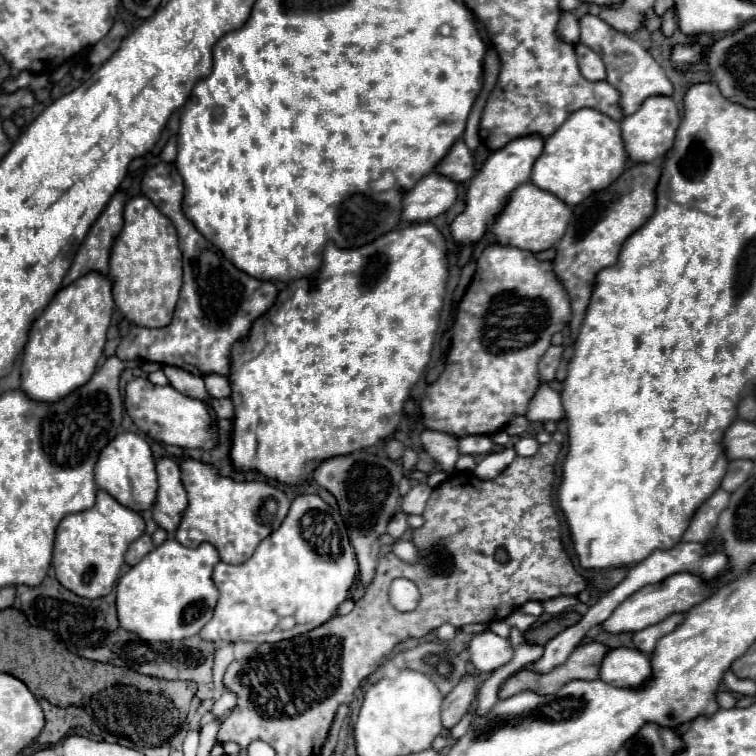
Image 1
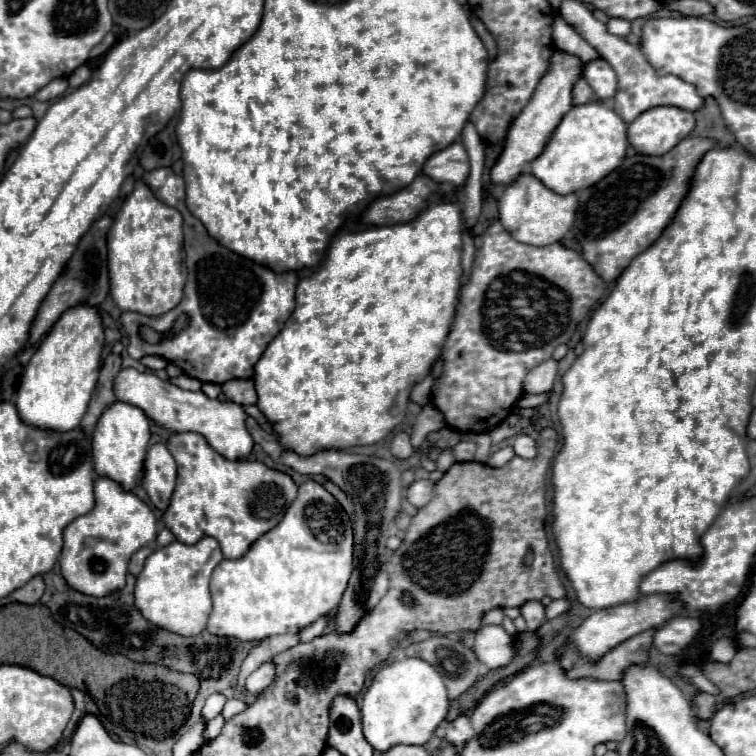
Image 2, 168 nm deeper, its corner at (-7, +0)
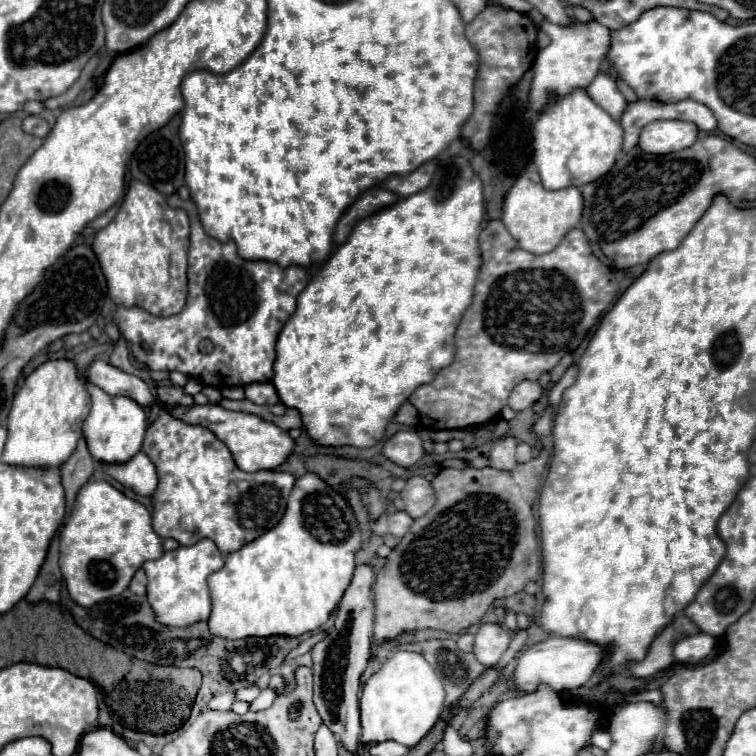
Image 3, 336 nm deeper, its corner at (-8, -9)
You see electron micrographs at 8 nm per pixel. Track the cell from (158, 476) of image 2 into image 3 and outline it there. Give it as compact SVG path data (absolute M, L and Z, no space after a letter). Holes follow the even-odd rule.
M143 451L123 465L101 465L101 469L109 473L113 479L117 479L121 485L125 485L127 489L135 491L137 495L151 497L157 491L159 485L157 467Z

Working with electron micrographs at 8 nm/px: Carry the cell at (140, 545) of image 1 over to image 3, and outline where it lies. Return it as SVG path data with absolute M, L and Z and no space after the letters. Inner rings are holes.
M139 569L139 571L133 575L129 589L131 589L135 595L145 595L145 585L147 585L147 579L145 579L145 571L143 571L143 569Z

